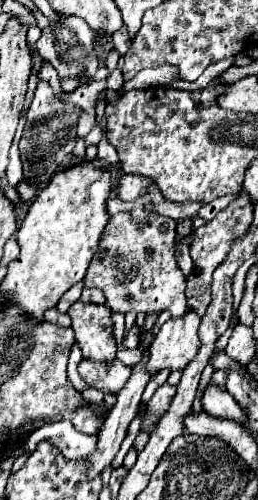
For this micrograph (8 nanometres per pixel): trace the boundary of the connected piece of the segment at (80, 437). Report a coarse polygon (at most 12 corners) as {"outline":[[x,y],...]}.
{"outline":[[65,420],[47,422],[24,442],[33,453],[51,440],[69,460],[95,452],[97,436]]}

